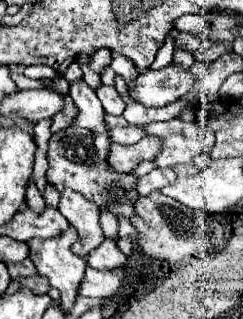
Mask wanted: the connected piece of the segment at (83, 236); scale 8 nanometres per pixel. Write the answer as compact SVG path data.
M64 190L60 194L58 210L62 216L76 228L78 242L72 246L72 252L86 258L92 250L96 250L104 242L104 232L100 226L100 210L94 208L86 198L76 194L74 190Z

